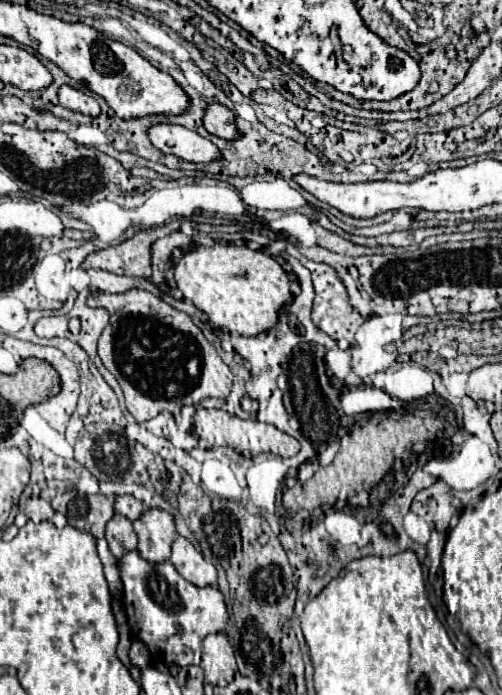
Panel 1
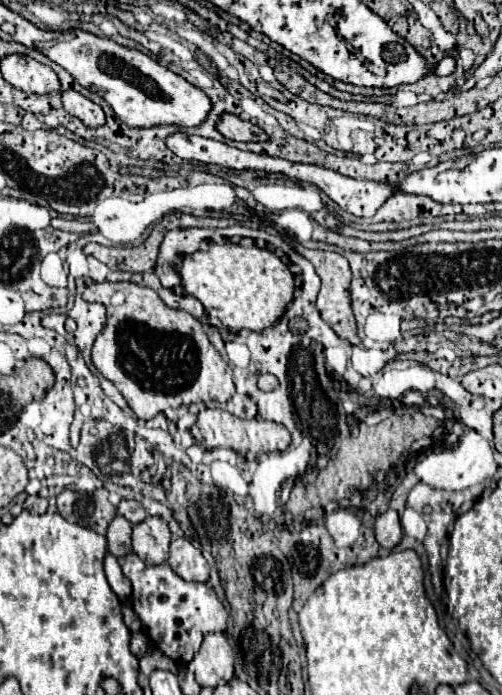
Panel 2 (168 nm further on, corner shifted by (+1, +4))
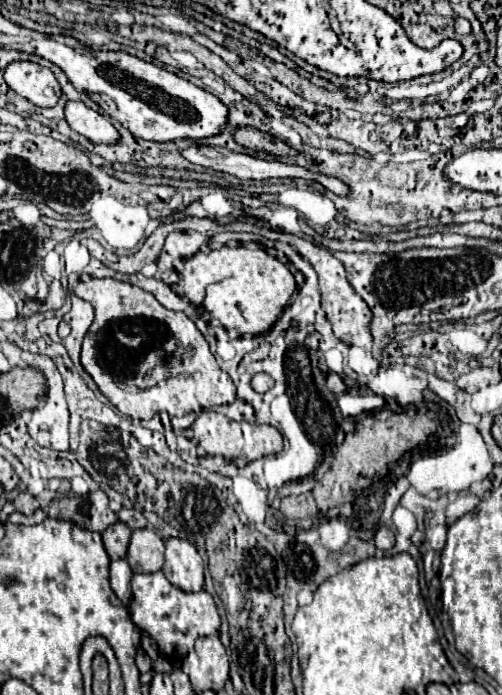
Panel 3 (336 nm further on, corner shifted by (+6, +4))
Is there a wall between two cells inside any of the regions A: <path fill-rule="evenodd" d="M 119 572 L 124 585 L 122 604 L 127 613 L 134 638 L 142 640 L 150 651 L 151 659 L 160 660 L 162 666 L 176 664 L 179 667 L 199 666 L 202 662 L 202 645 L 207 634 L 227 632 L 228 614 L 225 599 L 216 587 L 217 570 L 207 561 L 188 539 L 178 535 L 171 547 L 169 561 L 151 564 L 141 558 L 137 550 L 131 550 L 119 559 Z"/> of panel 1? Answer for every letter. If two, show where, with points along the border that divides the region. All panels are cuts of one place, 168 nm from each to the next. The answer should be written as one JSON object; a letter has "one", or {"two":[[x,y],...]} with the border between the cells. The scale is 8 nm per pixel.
{"A":{"two":[[168,561],[191,583],[199,587],[206,585],[215,586]]}}

